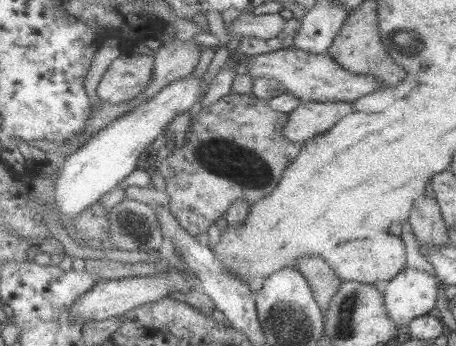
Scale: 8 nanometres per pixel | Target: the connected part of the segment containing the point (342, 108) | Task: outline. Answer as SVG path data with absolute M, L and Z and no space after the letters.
M303 100L303 104L290 113L284 137L294 143L312 140L327 134L342 118L356 112L352 102L326 103Z

